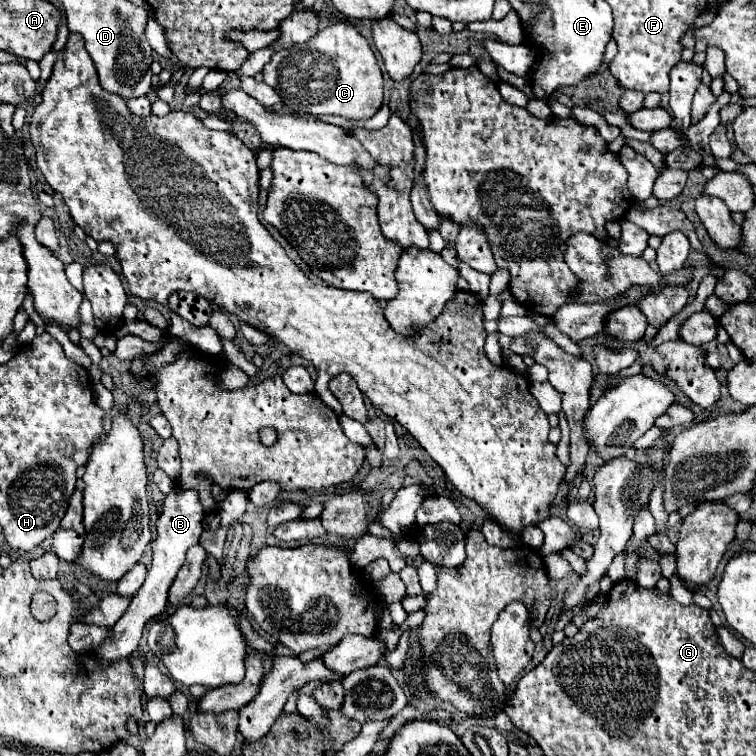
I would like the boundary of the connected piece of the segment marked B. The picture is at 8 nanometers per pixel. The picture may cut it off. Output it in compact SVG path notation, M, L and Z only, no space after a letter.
M173 488L171 494L167 494L165 498L165 508L157 518L157 538L153 542L153 564L147 572L147 578L141 586L141 590L133 596L129 608L125 610L125 614L111 626L109 636L99 644L99 648L95 648L97 660L103 666L109 666L121 658L127 658L131 652L137 650L141 634L143 634L143 626L151 620L157 618L165 606L167 606L167 594L169 588L179 572L179 568L183 566L185 560L185 552L187 548L195 546L199 542L199 536L203 532L201 528L203 522L203 508L199 504L197 492L195 490L177 490Z

